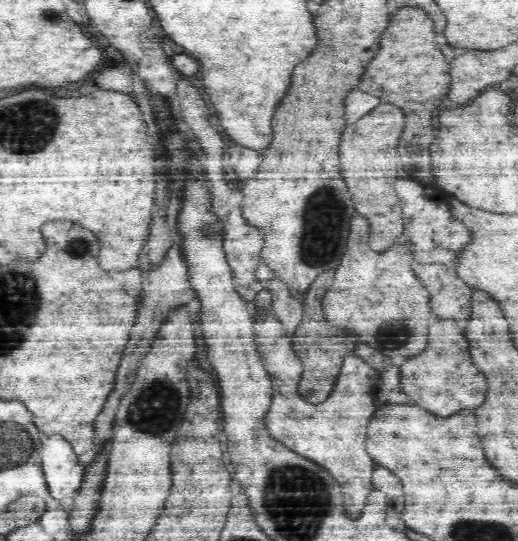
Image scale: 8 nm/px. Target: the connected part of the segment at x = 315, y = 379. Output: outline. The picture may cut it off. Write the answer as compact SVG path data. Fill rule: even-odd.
M292 337L292 348L302 363L302 374L298 379L298 394L308 404L315 405L323 403L332 391L333 383L336 382L337 374L340 372L341 362L347 353L351 353L355 345L355 337ZM341 341L341 343L335 343Z

